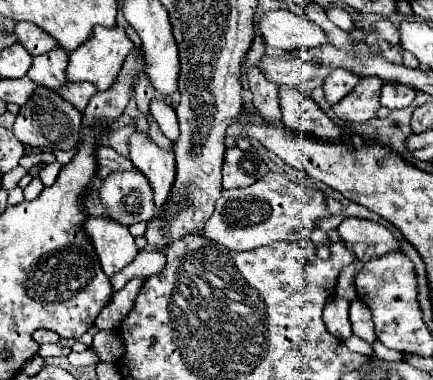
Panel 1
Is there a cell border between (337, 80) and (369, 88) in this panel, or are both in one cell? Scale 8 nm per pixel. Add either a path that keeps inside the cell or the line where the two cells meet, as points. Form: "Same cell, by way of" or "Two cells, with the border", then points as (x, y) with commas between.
Two cells, with the border (332, 105), (346, 98), (346, 95), (349, 95), (350, 91), (353, 91), (354, 87), (357, 86), (359, 79)

